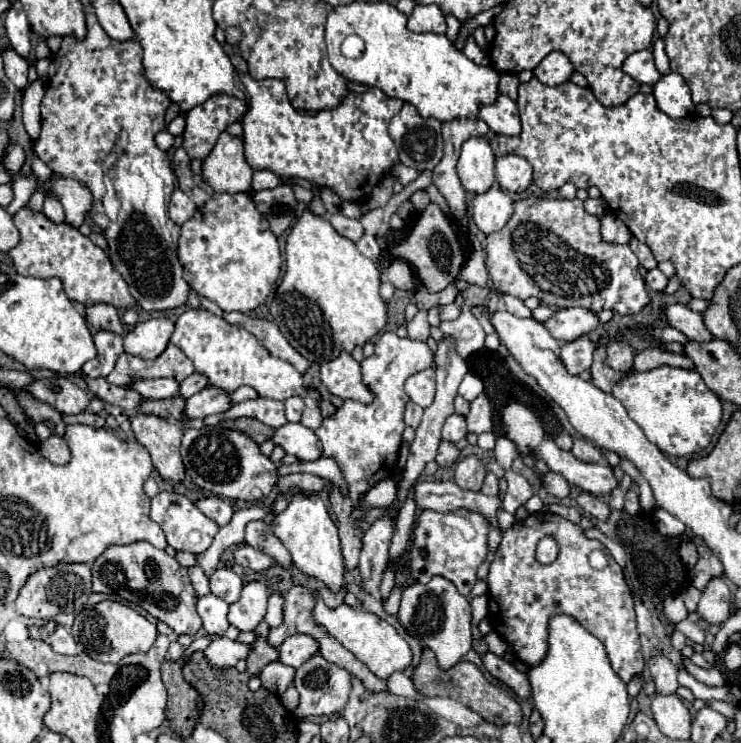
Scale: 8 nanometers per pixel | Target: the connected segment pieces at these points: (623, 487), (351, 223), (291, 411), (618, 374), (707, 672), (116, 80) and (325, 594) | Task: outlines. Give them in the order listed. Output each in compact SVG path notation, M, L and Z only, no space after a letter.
M625 475L622 478L619 486L613 489L613 493L609 495L609 507L611 510L622 510L624 507L624 500L627 491L629 490L629 485L631 485L631 479Z
M329 215L329 223L335 227L337 233L351 239L353 243L363 237L363 225L359 223L359 219L349 219L345 215Z
M289 397L285 401L285 417L287 421L299 421L301 419L301 413L303 413L303 399L301 397Z
M599 345L595 349L591 373L593 373L593 385L597 385L599 389L603 389L605 393L609 393L615 387L615 383L625 377L623 371L615 371L615 369L611 369L605 363L605 345Z
M685 659L685 669L687 669L697 681L701 681L701 683L705 683L705 685L709 685L709 687L721 687L721 685L725 685L723 673L721 673L719 669L715 669L715 667L711 667L711 669L701 669L701 667L693 665L689 659Z
M89 11L89 13L87 13L87 37L85 37L83 41L73 39L73 37L65 37L65 39L61 41L59 53L53 53L51 59L53 59L53 63L55 63L57 73L55 73L55 75L47 81L47 85L45 85L45 97L43 97L43 101L41 101L41 135L39 135L39 141L35 143L35 153L41 157L41 161L43 161L53 173L59 173L61 177L71 177L71 179L77 179L77 177L91 177L91 181L95 181L95 177L99 177L99 181L101 181L101 175L103 175L103 161L105 161L105 157L107 157L113 149L121 149L121 151L123 151L125 155L129 155L129 157L135 157L135 155L143 153L143 155L149 155L149 157L151 157L151 165L153 165L155 173L159 173L159 177L171 181L171 183L169 183L169 189L167 189L167 193L171 193L171 191L173 191L173 179L175 179L175 177L173 177L173 169L171 169L171 161L169 161L167 153L161 151L161 149L155 145L155 139L153 139L157 131L165 129L165 119L163 119L163 117L165 117L165 111L167 111L167 107L171 105L171 101L169 101L169 97L167 97L165 91L153 89L151 83L147 81L145 69L143 69L143 47L141 47L141 43L139 43L137 39L125 41L125 43L111 39L111 37L103 31L103 27L99 25L95 13Z
M343 585L337 593L333 593L331 589L321 589L321 591L315 591L315 593L319 593L329 607L335 607L335 605L341 605L343 603L343 597L347 593L347 585Z

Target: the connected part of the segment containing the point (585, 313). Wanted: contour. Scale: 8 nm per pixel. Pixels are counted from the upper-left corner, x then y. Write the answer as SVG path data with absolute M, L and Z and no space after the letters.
M573 307L573 309L557 309L547 321L543 321L543 325L559 343L563 341L569 343L593 331L599 325L599 319L589 309Z

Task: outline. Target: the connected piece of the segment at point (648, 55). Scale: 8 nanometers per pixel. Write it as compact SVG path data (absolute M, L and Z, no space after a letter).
M651 49L631 53L623 61L623 73L627 73L637 83L649 83L649 85L655 85L655 81L659 81L659 77L661 77L661 73L657 71L657 67L653 63Z

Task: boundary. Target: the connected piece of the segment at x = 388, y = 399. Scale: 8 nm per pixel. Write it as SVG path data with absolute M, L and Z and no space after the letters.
M391 331L381 333L379 341L375 343L375 353L369 359L363 359L361 363L363 383L375 393L375 401L371 405L355 405L355 401L345 401L337 409L337 413L333 417L327 417L323 425L315 431L323 443L323 457L333 457L349 483L349 495L345 499L337 487L331 489L331 507L339 519L339 537L341 537L343 559L347 569L357 567L361 537L371 527L371 521L383 515L383 509L373 509L365 515L363 521L351 523L349 521L351 509L359 505L361 497L371 487L375 487L375 483L393 475L397 451L401 447L401 433L405 429L403 411L405 411L405 405L409 403L409 397L403 385L407 377L431 367L431 363L433 363L433 351L429 349L425 341L417 341L409 337L401 339L397 337L397 333L391 333Z

